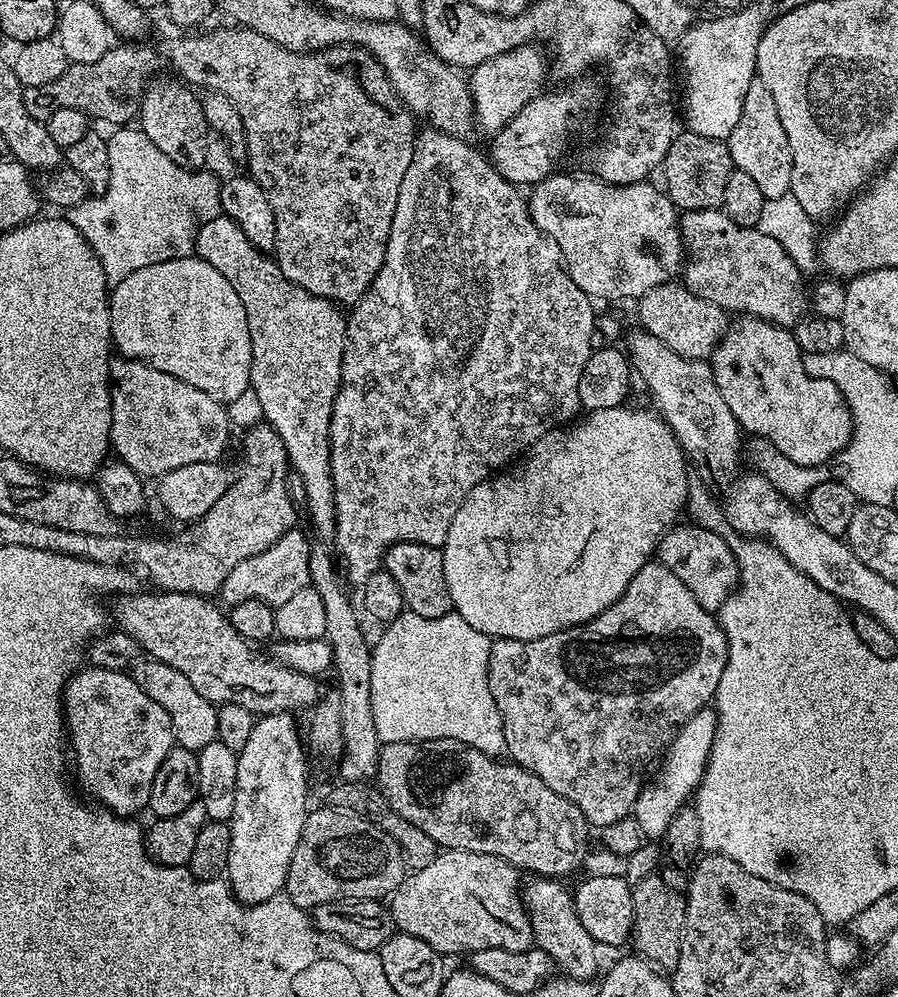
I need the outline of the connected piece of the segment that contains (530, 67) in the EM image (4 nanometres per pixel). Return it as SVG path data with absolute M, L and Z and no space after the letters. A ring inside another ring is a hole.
M526 43L471 69L470 87L476 111L474 124L479 131L481 128L482 131L488 132L487 134L500 132L502 126L506 126L506 122L510 122L510 118L514 118L514 114L522 110L522 106L526 106L535 96L540 95L545 87L544 79L548 76L548 68L550 72L550 64L546 56L544 61L543 54L536 48L539 47Z

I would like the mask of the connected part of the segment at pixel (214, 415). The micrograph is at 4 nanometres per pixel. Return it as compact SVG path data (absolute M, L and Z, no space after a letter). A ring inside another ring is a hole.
M113 359L110 448L122 463L130 466L130 470L134 470L141 478L159 478L170 470L194 466L194 462L223 461L224 451L228 448L228 435L232 432L228 412L229 409L210 398L210 394L194 390L194 386L182 382L182 378L174 378L174 374L162 374L162 370L154 370L154 366L141 360Z

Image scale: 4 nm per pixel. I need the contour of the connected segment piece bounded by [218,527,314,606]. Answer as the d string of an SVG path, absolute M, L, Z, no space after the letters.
M299 527L292 528L278 542L274 542L262 554L254 554L234 570L226 578L226 582L219 590L219 599L225 600L225 605L241 604L247 600L265 600L270 605L286 602L298 590L309 587L310 584L310 554L314 547L313 541L308 541L308 536L300 532Z

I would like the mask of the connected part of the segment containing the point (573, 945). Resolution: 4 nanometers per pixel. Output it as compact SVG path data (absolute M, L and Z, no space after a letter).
M536 878L533 884L523 889L522 899L528 910L532 938L535 947L541 948L551 956L552 963L565 977L571 980L591 981L600 960L596 957L598 945L590 938L586 926L582 926L582 918L576 913L576 901L573 893L563 888L556 878Z

